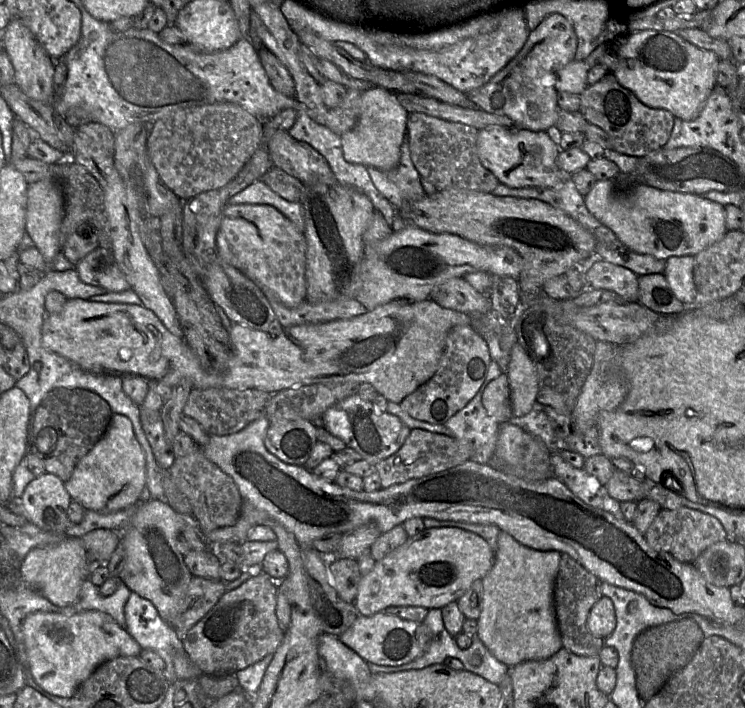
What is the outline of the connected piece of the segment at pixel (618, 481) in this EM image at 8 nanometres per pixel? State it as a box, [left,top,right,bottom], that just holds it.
[605,469,653,502]

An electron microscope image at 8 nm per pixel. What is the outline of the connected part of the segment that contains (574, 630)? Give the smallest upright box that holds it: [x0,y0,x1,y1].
[553,553,604,656]

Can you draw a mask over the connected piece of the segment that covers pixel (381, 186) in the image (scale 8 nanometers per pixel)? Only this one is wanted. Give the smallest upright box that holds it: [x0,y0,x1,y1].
[367,141,427,209]

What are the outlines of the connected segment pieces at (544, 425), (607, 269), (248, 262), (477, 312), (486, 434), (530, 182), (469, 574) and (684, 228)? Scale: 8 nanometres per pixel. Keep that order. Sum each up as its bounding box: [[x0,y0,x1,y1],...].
[[509,402,558,452],[585,259,638,302],[217,204,306,308],[428,277,490,317],[444,361,503,464],[477,127,569,188],[354,527,495,616],[584,180,728,261]]

